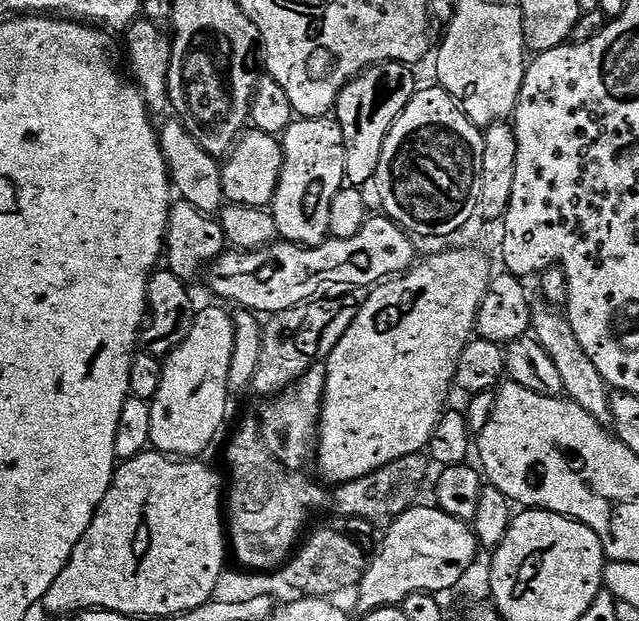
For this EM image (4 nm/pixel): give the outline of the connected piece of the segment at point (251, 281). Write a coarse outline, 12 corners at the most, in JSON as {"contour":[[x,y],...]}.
{"contour":[[370,215],[314,248],[226,250],[217,296],[254,314],[368,289],[418,259],[410,233]]}

